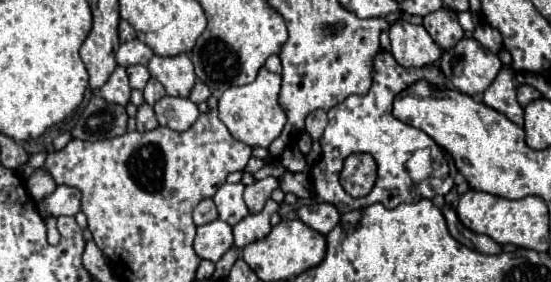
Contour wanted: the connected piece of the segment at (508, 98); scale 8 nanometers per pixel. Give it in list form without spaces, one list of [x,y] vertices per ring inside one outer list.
[[[509,65],[501,69],[501,75],[497,75],[497,79],[483,93],[483,103],[509,117],[515,125],[523,125],[523,107],[517,103],[515,75]]]

